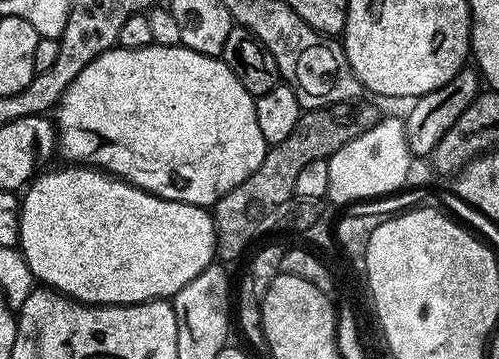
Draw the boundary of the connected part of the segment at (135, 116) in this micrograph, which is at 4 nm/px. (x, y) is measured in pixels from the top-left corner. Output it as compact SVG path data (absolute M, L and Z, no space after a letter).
M153 43L144 46L140 50L128 50L127 48L112 47L104 54L100 54L64 90L64 94L58 100L56 105L56 127L58 130L57 151L62 152L63 161L69 162L74 166L93 166L99 170L105 170L111 176L117 176L119 180L127 180L129 184L134 184L146 192L151 192L153 196L159 196L165 200L175 200L185 204L195 204L198 208L209 209L228 190L240 186L244 178L256 174L266 157L267 142L264 134L260 134L260 126L256 123L256 106L254 105L256 97L244 86L240 86L240 78L228 70L228 66L219 57L200 54L196 50L186 48L183 44L176 46L160 46Z

